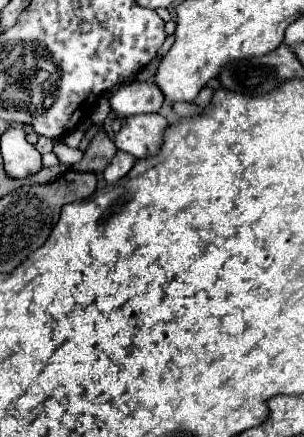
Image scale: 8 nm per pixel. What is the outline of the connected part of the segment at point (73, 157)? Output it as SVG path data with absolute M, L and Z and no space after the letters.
M57 145L57 147L53 147L53 153L57 153L57 157L59 157L59 161L63 163L63 165L75 165L75 163L79 163L81 161L81 157L83 157L83 151L79 151L79 149L71 149L71 147L67 147L67 145Z

